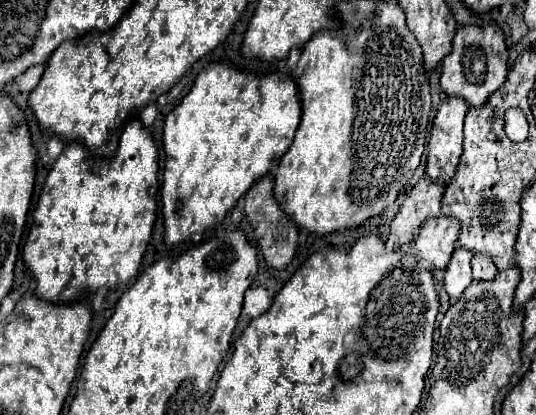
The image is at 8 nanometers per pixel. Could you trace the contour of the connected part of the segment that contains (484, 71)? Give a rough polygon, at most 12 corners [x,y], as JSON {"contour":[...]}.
{"contour":[[496,25],[462,27],[440,87],[480,109],[508,75]]}

